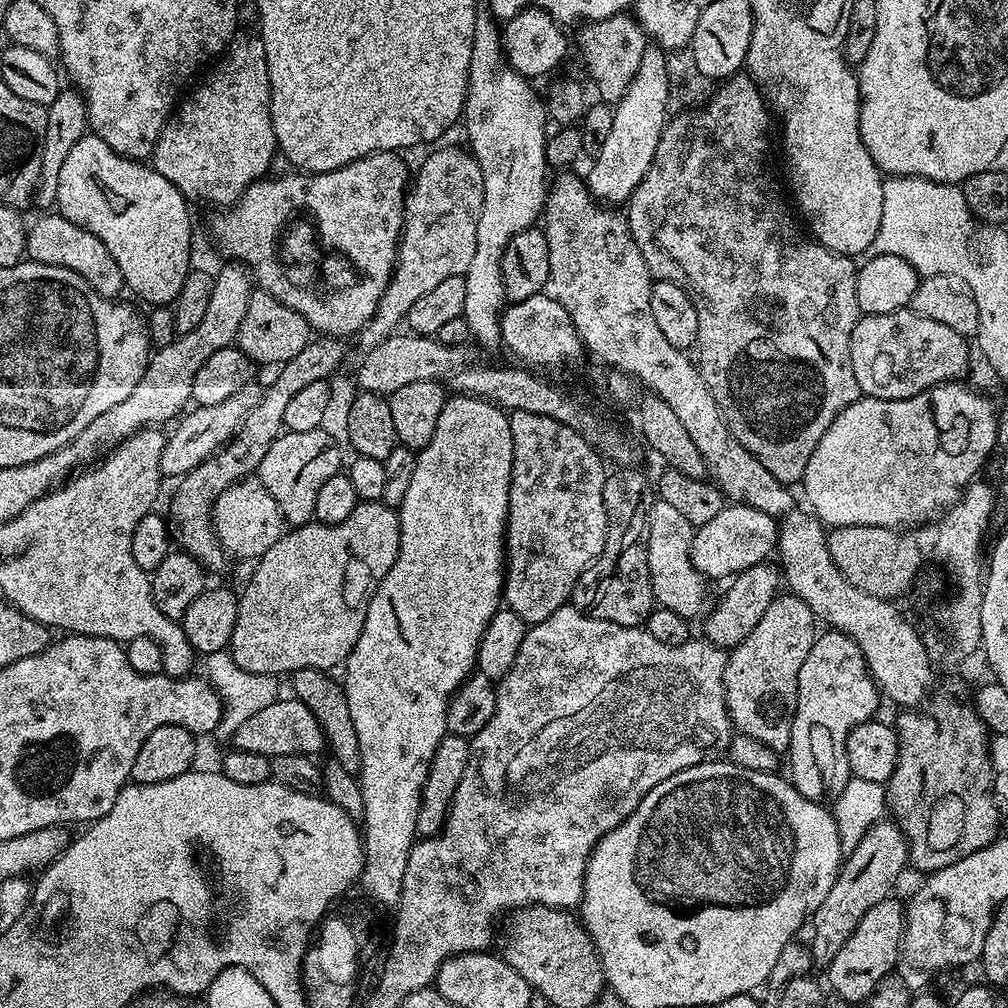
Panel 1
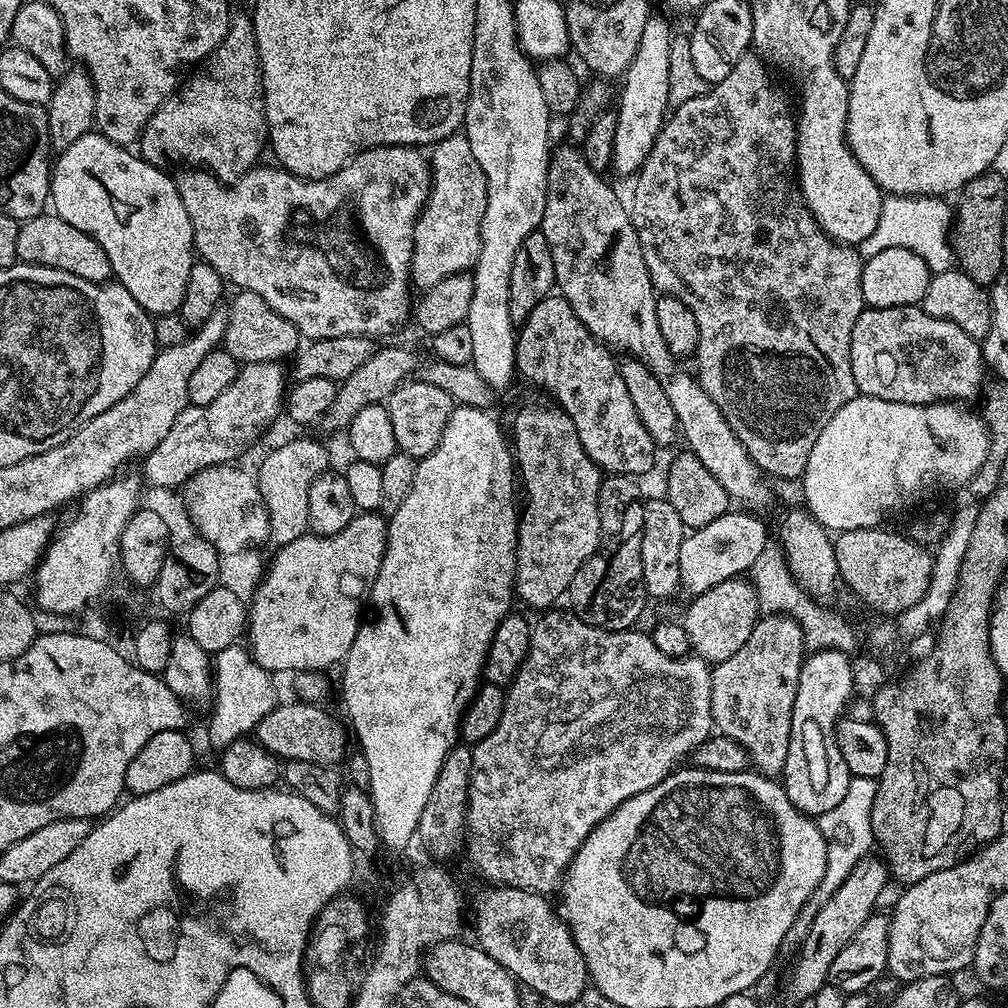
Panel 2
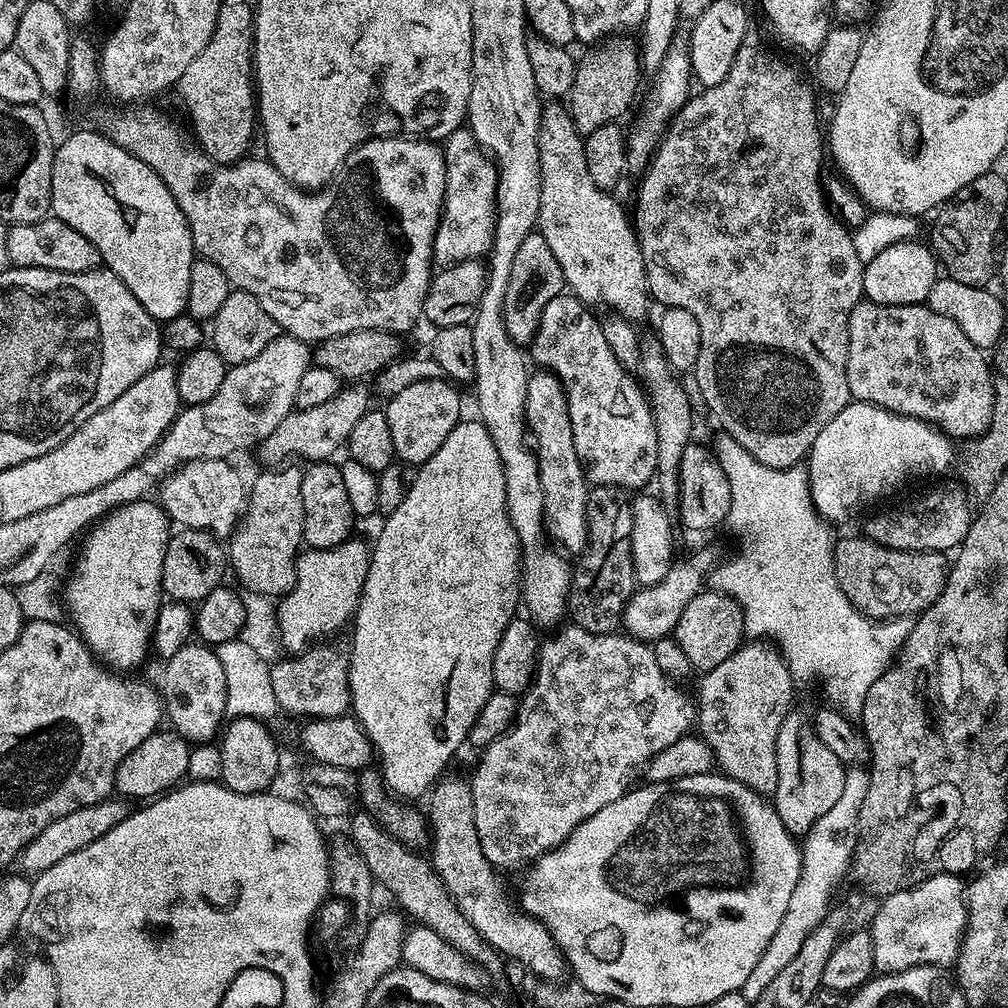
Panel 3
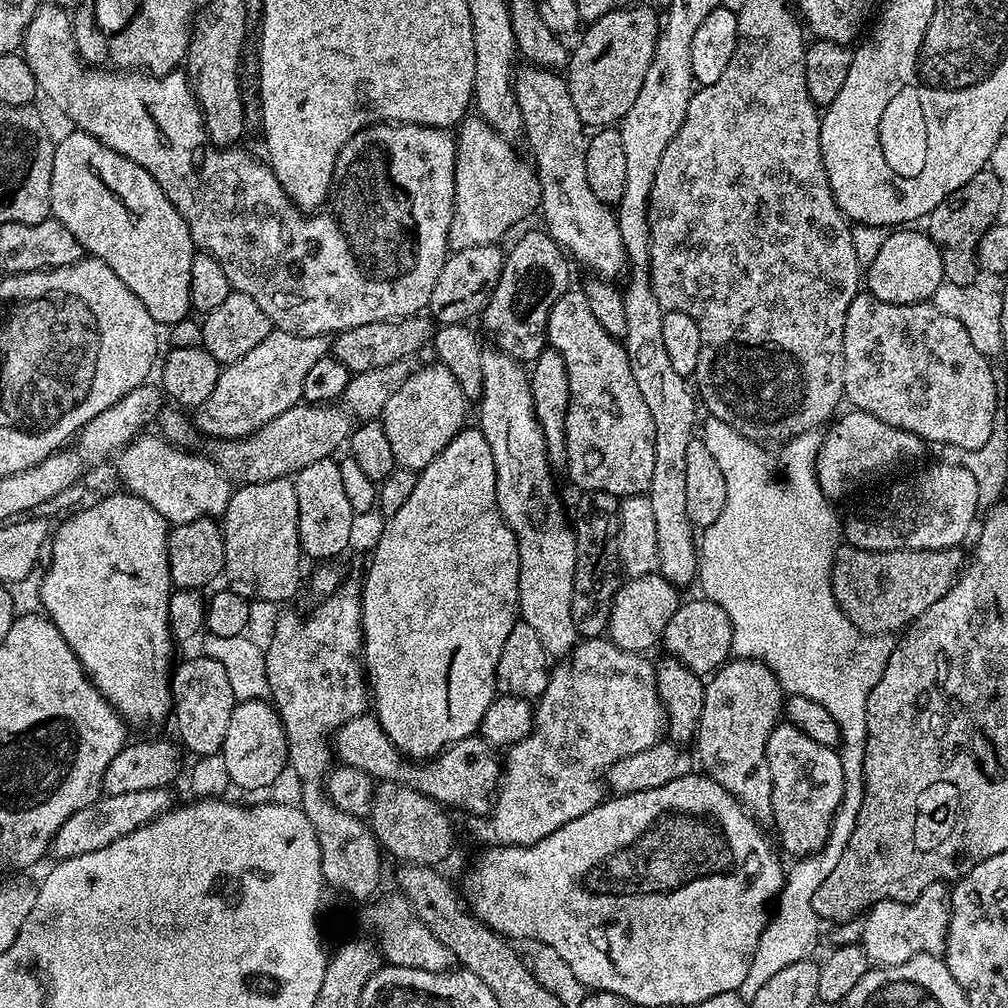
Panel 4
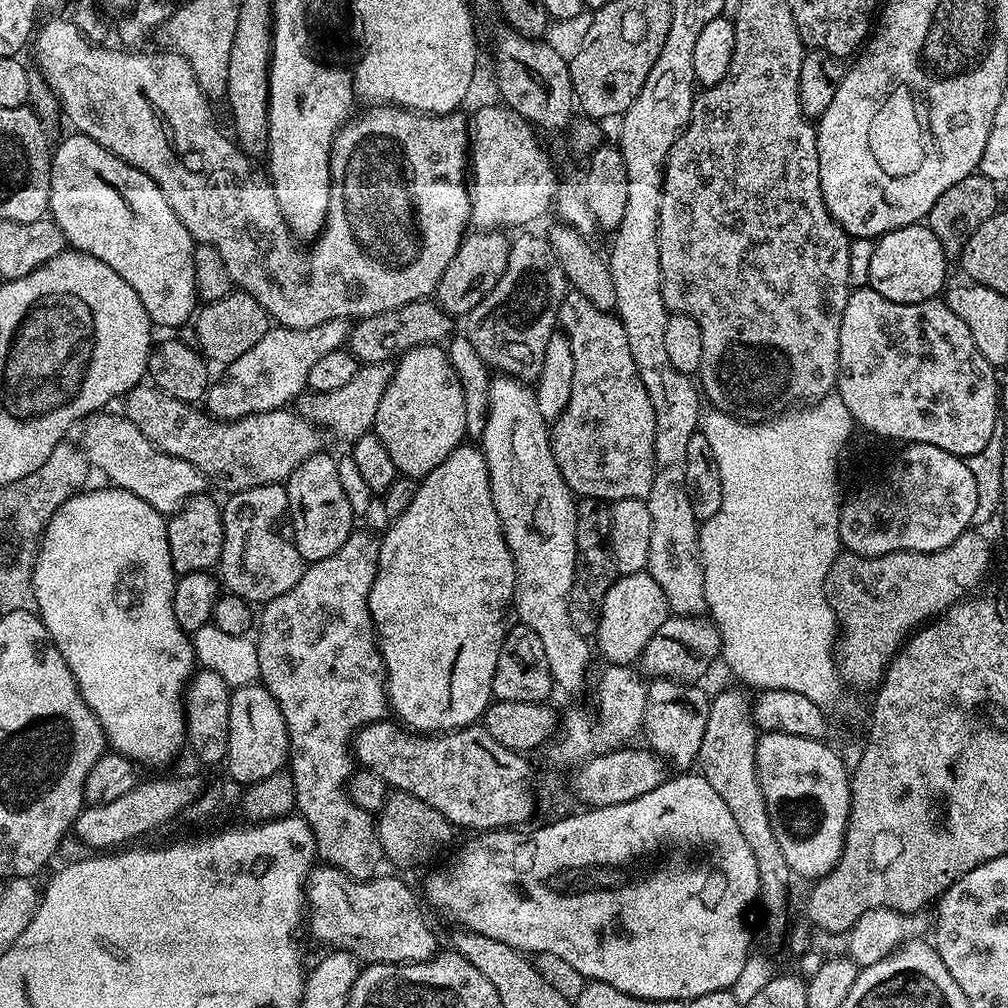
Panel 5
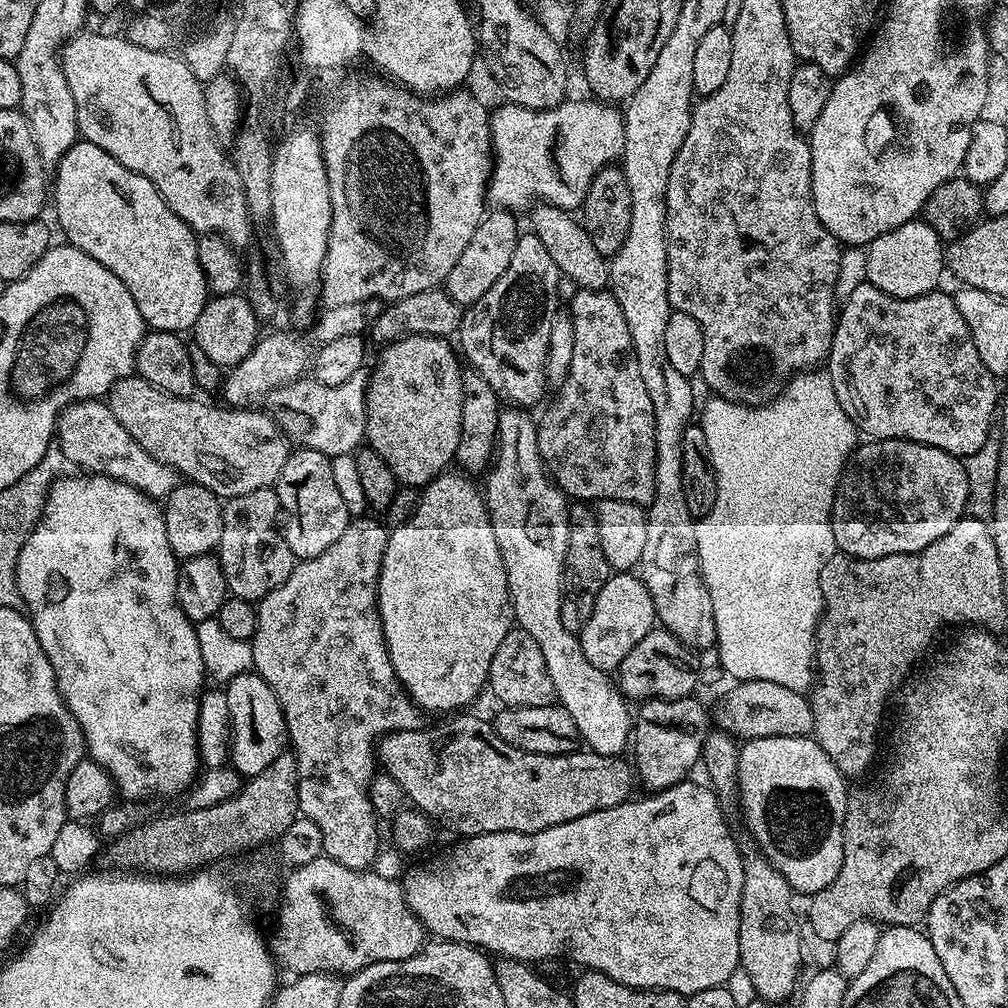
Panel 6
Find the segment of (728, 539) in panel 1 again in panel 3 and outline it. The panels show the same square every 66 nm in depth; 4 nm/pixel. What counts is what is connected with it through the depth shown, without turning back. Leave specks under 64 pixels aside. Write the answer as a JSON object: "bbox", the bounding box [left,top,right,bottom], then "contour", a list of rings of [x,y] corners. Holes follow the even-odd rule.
{"bbox":[623,548,717,644],"contour":[[[700,548],[681,561],[679,559],[673,565],[673,571],[669,572],[667,578],[659,584],[637,589],[628,600],[627,606],[624,607],[623,631],[647,644],[669,637],[675,631],[678,619],[681,618],[682,611],[689,605],[690,599],[703,591],[705,582],[715,567],[717,559],[715,556],[714,549]]]}

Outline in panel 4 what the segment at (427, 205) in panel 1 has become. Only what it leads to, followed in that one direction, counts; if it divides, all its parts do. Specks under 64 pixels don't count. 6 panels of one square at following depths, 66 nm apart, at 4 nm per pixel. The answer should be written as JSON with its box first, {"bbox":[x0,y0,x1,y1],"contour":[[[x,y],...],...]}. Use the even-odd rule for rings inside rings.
{"bbox":[448,114,540,252],"contour":[[[469,114],[454,132],[456,161],[454,162],[454,214],[448,230],[448,247],[452,252],[466,250],[475,244],[495,244],[507,228],[512,228],[523,216],[537,211],[540,203],[540,177],[527,159],[523,160],[501,133],[494,131],[479,115]]]}

